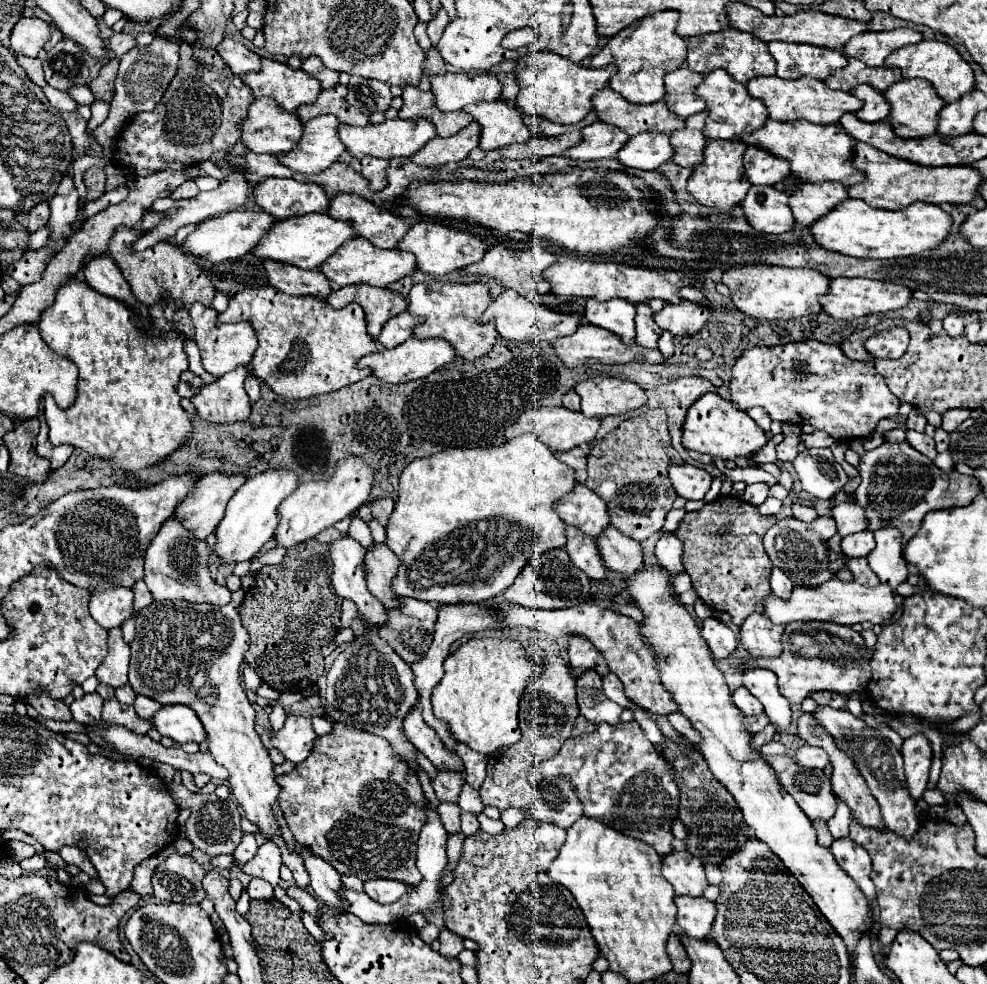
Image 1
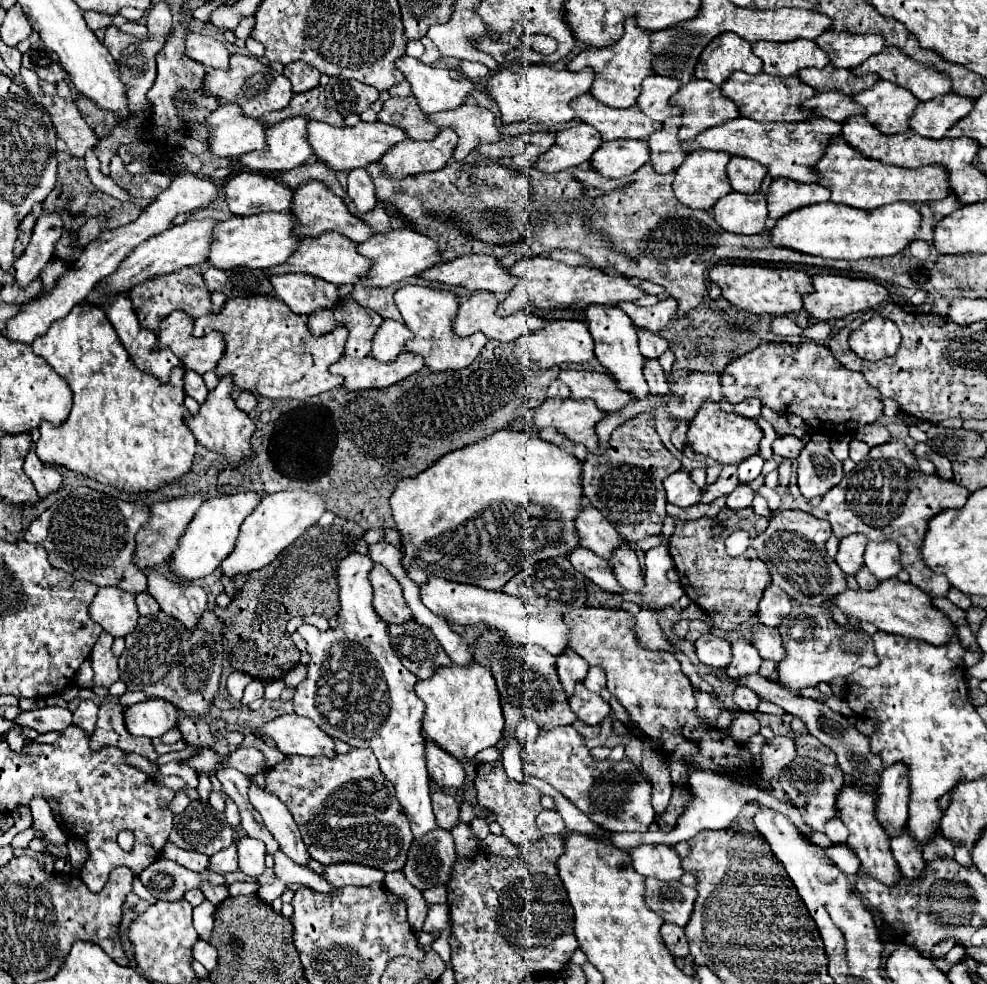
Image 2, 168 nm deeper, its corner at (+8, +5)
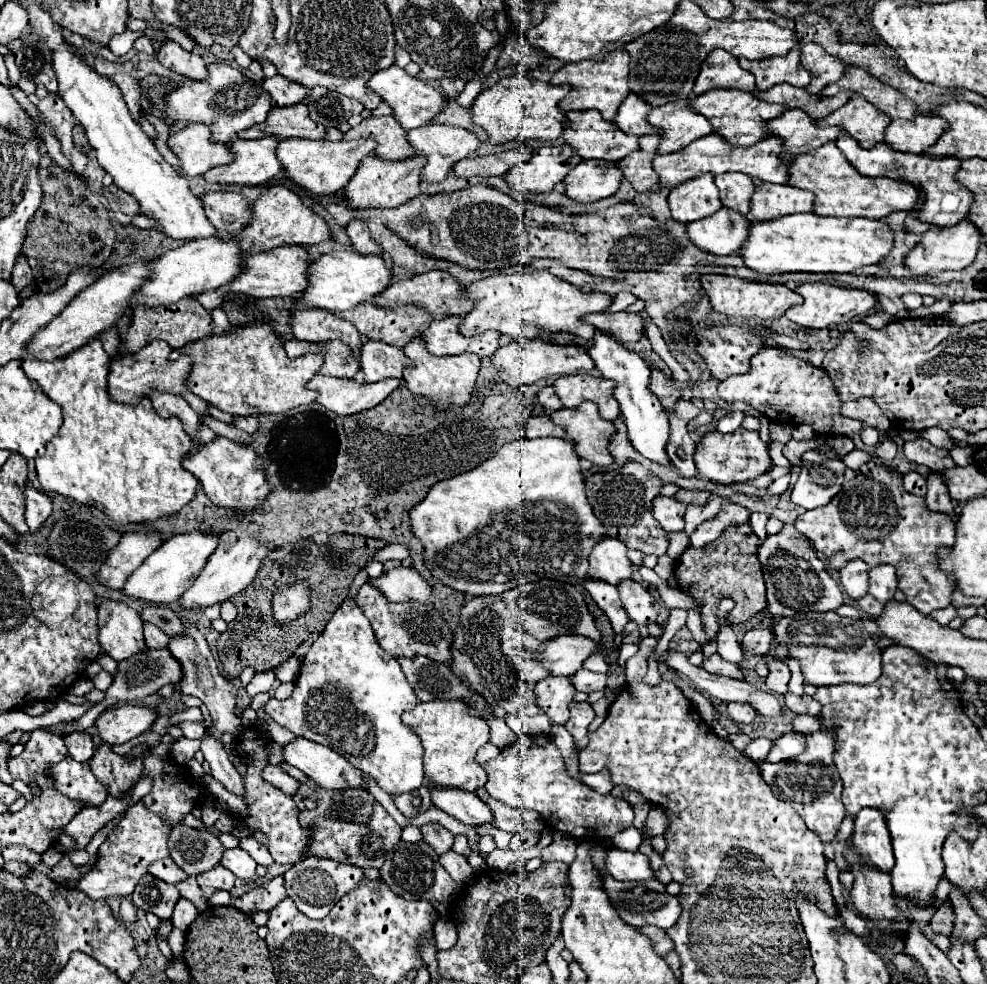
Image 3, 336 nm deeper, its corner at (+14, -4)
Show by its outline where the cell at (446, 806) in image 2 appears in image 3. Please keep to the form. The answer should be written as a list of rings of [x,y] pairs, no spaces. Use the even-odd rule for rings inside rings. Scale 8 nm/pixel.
[[[430,822],[430,824],[424,824],[422,826],[422,840],[434,848],[434,852],[438,856],[446,854],[448,850],[452,850],[452,844],[454,844],[454,834],[450,834],[444,826],[440,826],[438,822]]]

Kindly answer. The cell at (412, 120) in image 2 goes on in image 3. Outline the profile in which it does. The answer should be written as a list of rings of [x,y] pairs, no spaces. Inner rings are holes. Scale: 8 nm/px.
[[[382,116],[382,118],[368,118],[362,120],[356,128],[350,128],[344,132],[342,140],[354,140],[354,138],[372,138],[378,146],[374,148],[374,156],[382,160],[406,160],[414,156],[414,148],[406,144],[406,130],[398,126],[394,116]]]

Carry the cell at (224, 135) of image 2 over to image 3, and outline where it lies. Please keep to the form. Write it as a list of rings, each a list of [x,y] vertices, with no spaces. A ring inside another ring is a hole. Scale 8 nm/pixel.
[[[190,124],[176,130],[168,138],[168,148],[178,156],[186,176],[200,176],[214,166],[230,162],[226,144],[210,144],[210,130],[206,124]]]

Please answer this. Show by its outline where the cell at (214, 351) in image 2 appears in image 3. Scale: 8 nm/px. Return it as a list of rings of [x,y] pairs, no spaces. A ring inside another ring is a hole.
[[[158,340],[154,344],[148,344],[146,348],[142,348],[142,352],[134,356],[124,354],[124,356],[114,358],[110,364],[110,372],[108,372],[110,400],[120,402],[120,404],[138,404],[140,400],[148,398],[152,392],[170,392],[170,394],[183,396],[198,415],[210,415],[207,403],[190,392],[187,386],[182,386],[182,376],[186,376],[186,368],[190,368],[190,364],[186,364],[184,356],[182,360],[168,362],[170,352],[172,348],[168,344],[162,344],[162,340]]]

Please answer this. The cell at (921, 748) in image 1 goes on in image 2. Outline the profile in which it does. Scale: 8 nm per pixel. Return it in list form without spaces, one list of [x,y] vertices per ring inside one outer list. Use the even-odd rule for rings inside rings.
[[[894,763],[884,769],[880,777],[880,793],[876,797],[876,813],[888,835],[896,835],[900,827],[908,821],[910,803],[910,783],[908,767],[904,763]]]

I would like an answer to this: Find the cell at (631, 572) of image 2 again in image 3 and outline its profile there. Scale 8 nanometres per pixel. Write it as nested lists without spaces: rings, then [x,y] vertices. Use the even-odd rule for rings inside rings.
[[[626,580],[618,586],[618,592],[620,592],[620,600],[622,600],[630,620],[634,620],[640,626],[656,622],[660,604],[644,586],[640,586],[634,580]]]

